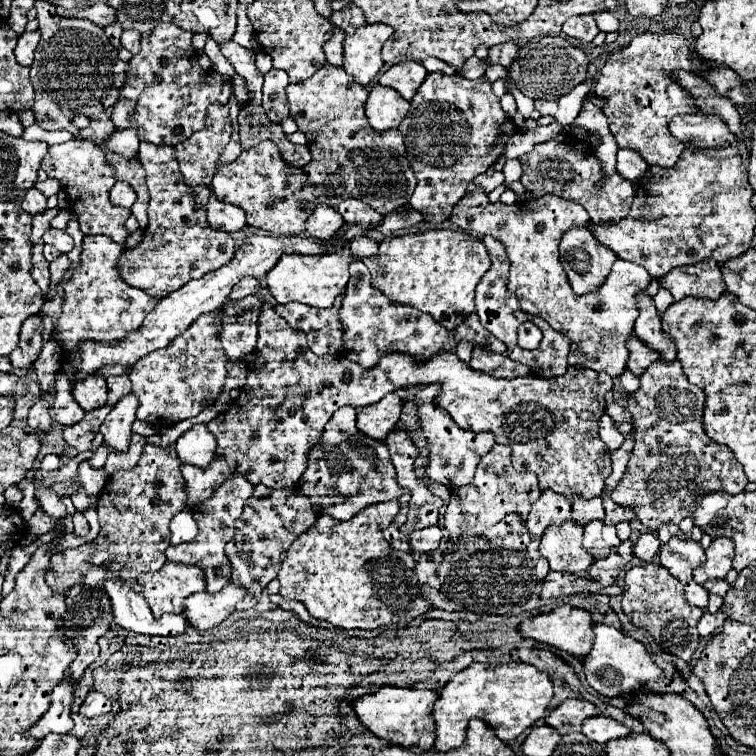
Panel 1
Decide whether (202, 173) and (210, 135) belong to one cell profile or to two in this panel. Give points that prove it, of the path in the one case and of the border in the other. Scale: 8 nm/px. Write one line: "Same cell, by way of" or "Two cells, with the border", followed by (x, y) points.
Same cell, by way of (198, 171)

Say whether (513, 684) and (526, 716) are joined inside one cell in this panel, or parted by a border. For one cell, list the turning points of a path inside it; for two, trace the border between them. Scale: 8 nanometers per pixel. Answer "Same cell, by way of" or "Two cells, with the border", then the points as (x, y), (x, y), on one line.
Same cell, by way of (526, 703)

